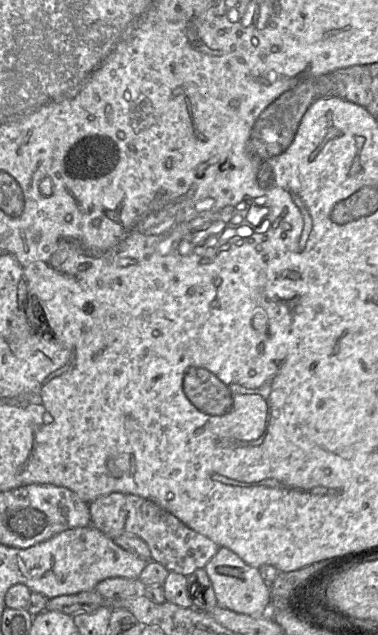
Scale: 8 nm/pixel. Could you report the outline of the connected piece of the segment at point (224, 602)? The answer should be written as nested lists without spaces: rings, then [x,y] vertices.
[[[219,547],[204,569],[212,583],[217,606],[251,617],[266,617],[271,603],[271,591],[259,569],[249,566],[226,547]]]

